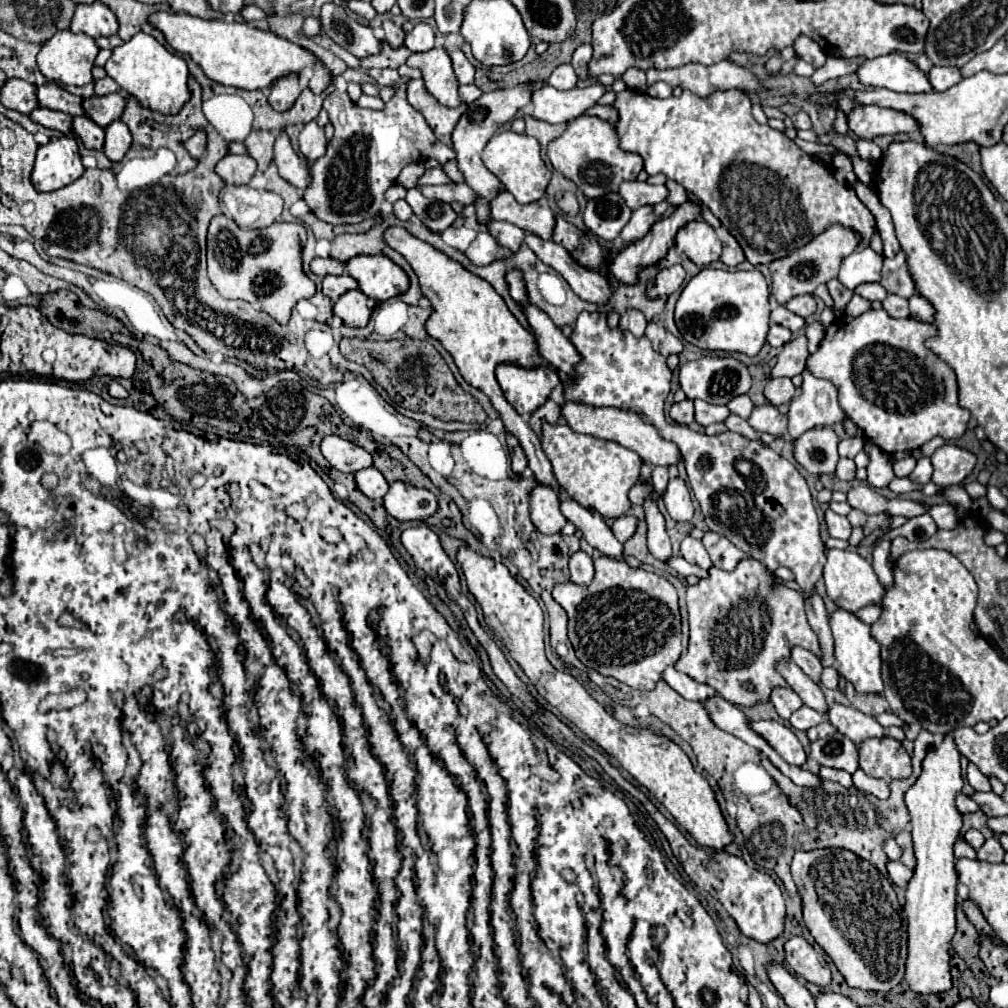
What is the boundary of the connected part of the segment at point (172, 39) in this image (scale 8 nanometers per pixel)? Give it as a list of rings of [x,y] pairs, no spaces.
[[[157,11],[147,21],[151,21],[151,27],[163,33],[165,41],[175,51],[189,55],[211,81],[221,85],[231,85],[239,89],[267,89],[275,79],[289,73],[299,73],[303,67],[313,67],[315,71],[313,79],[309,81],[309,89],[313,89],[313,93],[321,93],[331,81],[331,73],[327,73],[327,69],[315,59],[311,51],[283,37],[277,37],[275,33],[247,27],[245,23],[227,23],[217,19],[207,21],[189,13],[167,11]]]

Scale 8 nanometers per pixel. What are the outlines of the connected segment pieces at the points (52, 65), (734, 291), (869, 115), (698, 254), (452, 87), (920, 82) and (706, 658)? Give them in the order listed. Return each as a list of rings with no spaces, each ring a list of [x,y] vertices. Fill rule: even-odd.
[[[69,29],[57,31],[49,41],[43,43],[37,65],[39,71],[49,79],[63,85],[87,85],[93,81],[91,69],[99,47],[89,35],[75,35]]]
[[[726,266],[729,270],[705,267],[685,285],[675,307],[675,323],[683,339],[703,351],[739,351],[749,357],[755,357],[761,351],[769,331],[769,287],[759,269],[743,271]]]
[[[867,105],[855,107],[851,111],[849,129],[861,139],[873,139],[877,135],[895,135],[895,133],[915,135],[919,133],[919,121],[915,121],[911,115],[903,111]]]
[[[689,221],[675,235],[677,251],[683,251],[697,267],[705,267],[721,257],[721,243],[715,229],[705,221]]]
[[[433,47],[425,53],[413,53],[407,59],[409,67],[415,67],[423,73],[427,91],[445,107],[457,107],[461,103],[457,93],[457,77],[451,67],[451,57],[445,49]]]
[[[889,53],[883,57],[867,59],[859,71],[863,85],[883,87],[897,93],[931,93],[931,83],[927,75],[905,55]]]
[[[755,559],[741,561],[731,573],[711,567],[707,579],[701,579],[697,585],[687,589],[687,609],[689,609],[689,647],[687,655],[683,655],[675,663],[675,669],[699,683],[711,685],[723,699],[727,699],[733,705],[751,707],[759,701],[769,701],[773,687],[777,685],[785,687],[783,677],[775,671],[775,663],[789,657],[791,647],[799,645],[813,651],[815,655],[821,655],[817,635],[813,633],[805,617],[801,593],[785,585],[775,585],[771,571],[767,571]],[[745,681],[751,681],[755,689],[753,691],[743,689]]]

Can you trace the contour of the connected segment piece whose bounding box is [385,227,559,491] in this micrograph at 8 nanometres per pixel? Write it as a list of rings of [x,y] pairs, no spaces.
[[[401,227],[387,229],[385,241],[409,261],[415,275],[419,277],[419,285],[421,285],[423,295],[431,301],[433,315],[427,321],[427,333],[431,337],[439,339],[443,343],[443,347],[451,353],[463,379],[469,385],[481,389],[483,393],[487,393],[491,397],[491,403],[499,411],[505,429],[519,439],[519,445],[525,451],[525,457],[529,461],[529,469],[533,471],[535,481],[539,485],[547,485],[547,487],[559,491],[559,483],[553,475],[551,461],[541,451],[539,437],[531,431],[527,421],[523,421],[523,417],[515,413],[515,409],[505,399],[503,391],[499,389],[499,383],[495,379],[495,367],[499,363],[517,363],[523,367],[547,365],[547,361],[537,353],[535,337],[517,323],[513,313],[507,309],[505,301],[495,293],[495,289],[487,281],[469,273],[457,261],[449,259],[441,251],[435,251],[429,243],[409,235]]]

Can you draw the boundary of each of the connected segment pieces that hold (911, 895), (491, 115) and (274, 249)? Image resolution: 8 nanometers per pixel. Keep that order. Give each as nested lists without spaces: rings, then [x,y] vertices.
[[[951,735],[933,747],[923,761],[923,773],[905,795],[905,805],[911,815],[911,835],[915,851],[915,871],[905,893],[907,913],[907,963],[905,981],[915,993],[931,995],[951,989],[949,947],[955,935],[955,907],[957,907],[957,873],[953,843],[959,837],[961,813],[955,809],[955,797],[963,787],[959,751]]]
[[[521,83],[515,85],[513,89],[499,89],[499,91],[491,91],[491,93],[483,93],[477,101],[473,101],[467,111],[463,113],[463,117],[459,119],[459,123],[455,125],[453,133],[451,133],[451,141],[453,141],[453,149],[457,153],[457,165],[459,171],[465,177],[465,183],[475,191],[477,199],[475,199],[475,209],[477,209],[477,221],[479,225],[487,227],[491,223],[491,209],[489,203],[499,195],[499,191],[503,189],[501,181],[483,165],[481,161],[481,151],[487,145],[487,141],[507,123],[511,121],[519,109],[527,107],[531,103],[531,83]]]
[[[217,215],[207,231],[207,275],[225,299],[241,299],[259,305],[277,323],[289,321],[291,309],[301,299],[315,295],[315,283],[303,273],[301,249],[307,239],[299,223],[273,223],[263,229],[239,229],[227,215]]]

